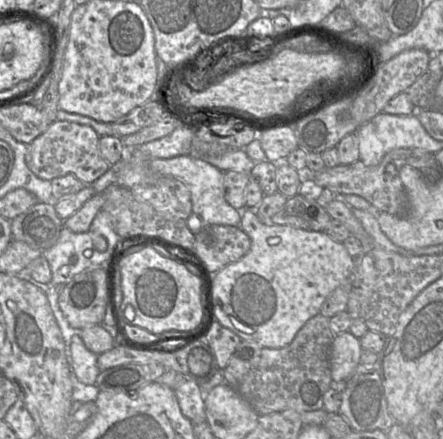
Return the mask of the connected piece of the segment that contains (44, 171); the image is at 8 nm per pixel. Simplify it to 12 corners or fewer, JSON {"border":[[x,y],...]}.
{"border":[[56,120],[27,145],[42,180],[91,185],[110,168],[88,125]]}

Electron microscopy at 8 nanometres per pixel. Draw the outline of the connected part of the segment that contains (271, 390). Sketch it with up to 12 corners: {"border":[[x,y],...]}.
{"border":[[330,318],[286,347],[242,340],[225,383],[259,414],[323,408]]}

